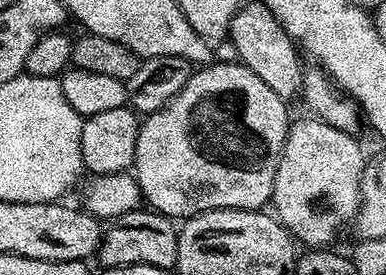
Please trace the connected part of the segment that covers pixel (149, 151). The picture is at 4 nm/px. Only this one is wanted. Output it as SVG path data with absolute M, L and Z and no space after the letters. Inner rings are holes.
M211 63L206 67L198 68L187 79L183 91L175 95L163 108L154 113L148 114L141 121L141 130L135 143L135 159L133 160L132 174L137 179L137 185L141 188L141 196L144 204L150 210L163 214L170 219L188 219L216 209L256 209L264 210L272 202L273 188L275 187L275 171L279 171L279 155L283 155L283 143L289 134L291 116L285 110L286 98L275 95L255 71L251 71L247 66L240 63Z

